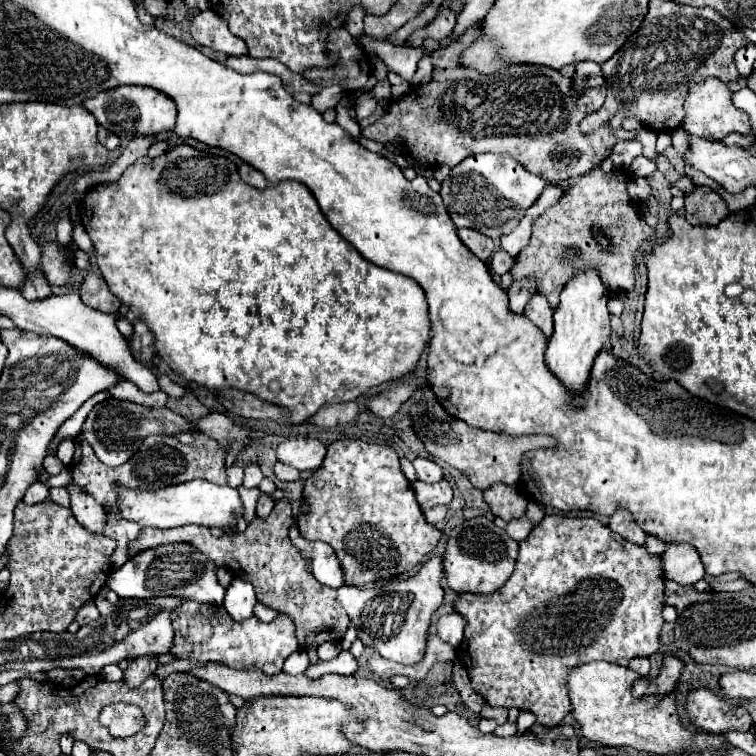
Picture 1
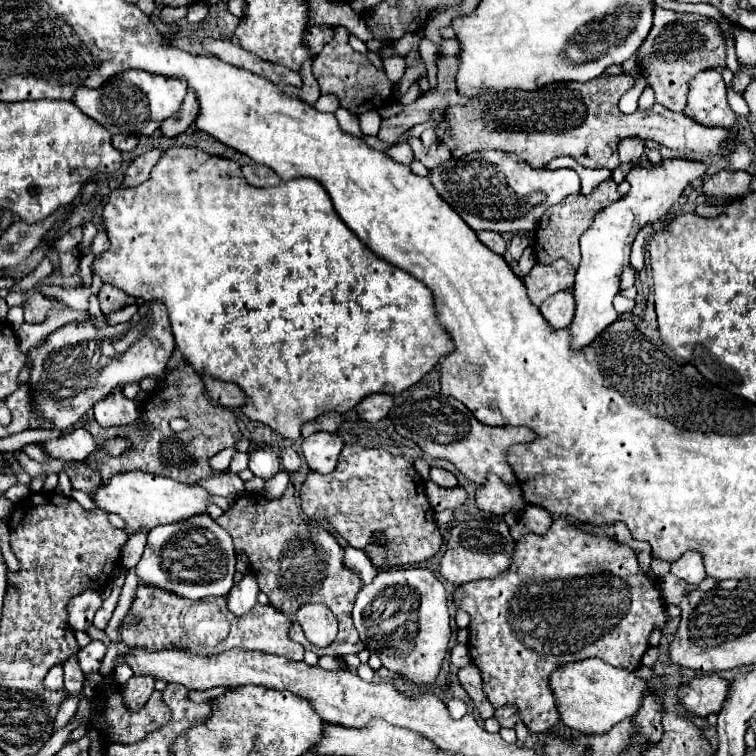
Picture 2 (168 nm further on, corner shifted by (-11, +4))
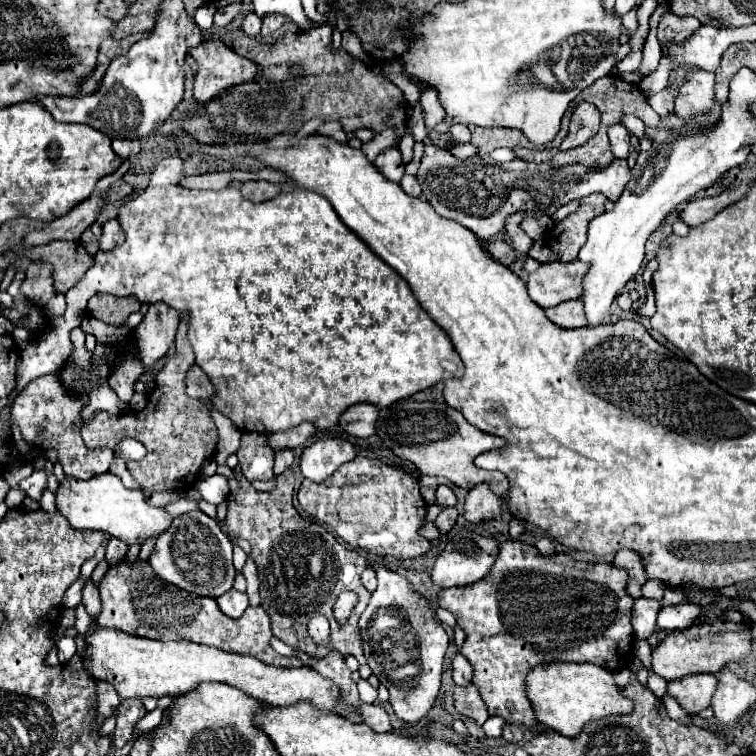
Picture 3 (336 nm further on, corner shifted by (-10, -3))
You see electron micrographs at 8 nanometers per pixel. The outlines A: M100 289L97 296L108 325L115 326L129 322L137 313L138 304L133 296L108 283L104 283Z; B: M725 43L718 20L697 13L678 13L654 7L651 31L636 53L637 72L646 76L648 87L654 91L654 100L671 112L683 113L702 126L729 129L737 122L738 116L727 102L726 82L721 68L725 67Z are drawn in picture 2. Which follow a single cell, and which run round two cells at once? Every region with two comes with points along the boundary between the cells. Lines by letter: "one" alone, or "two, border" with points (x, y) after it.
A: two, border (135, 303), (128, 303), (105, 315)
B: two, border (720, 70), (703, 69), (690, 80), (682, 112)

